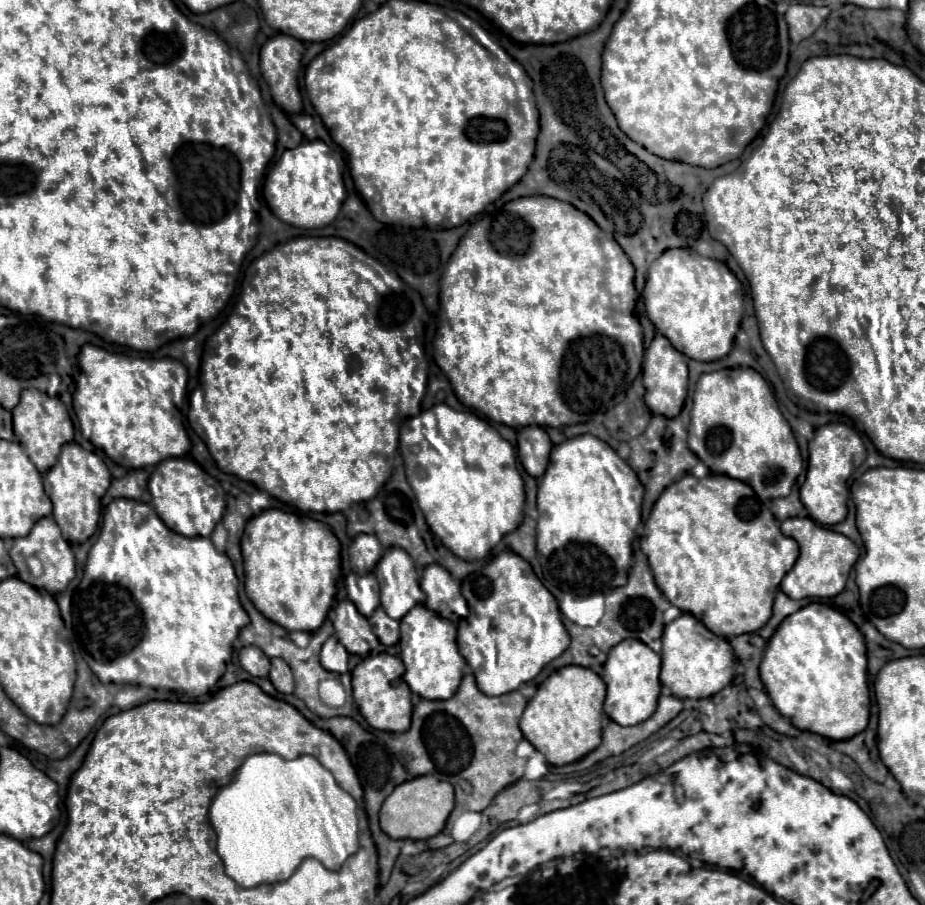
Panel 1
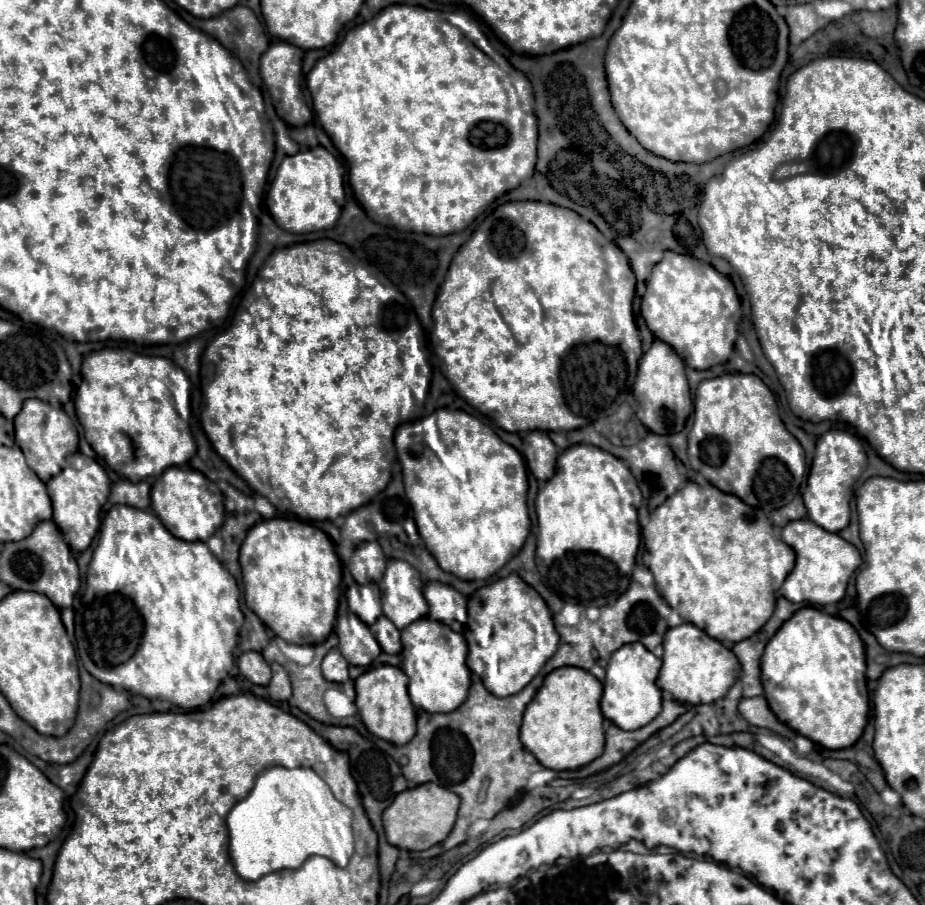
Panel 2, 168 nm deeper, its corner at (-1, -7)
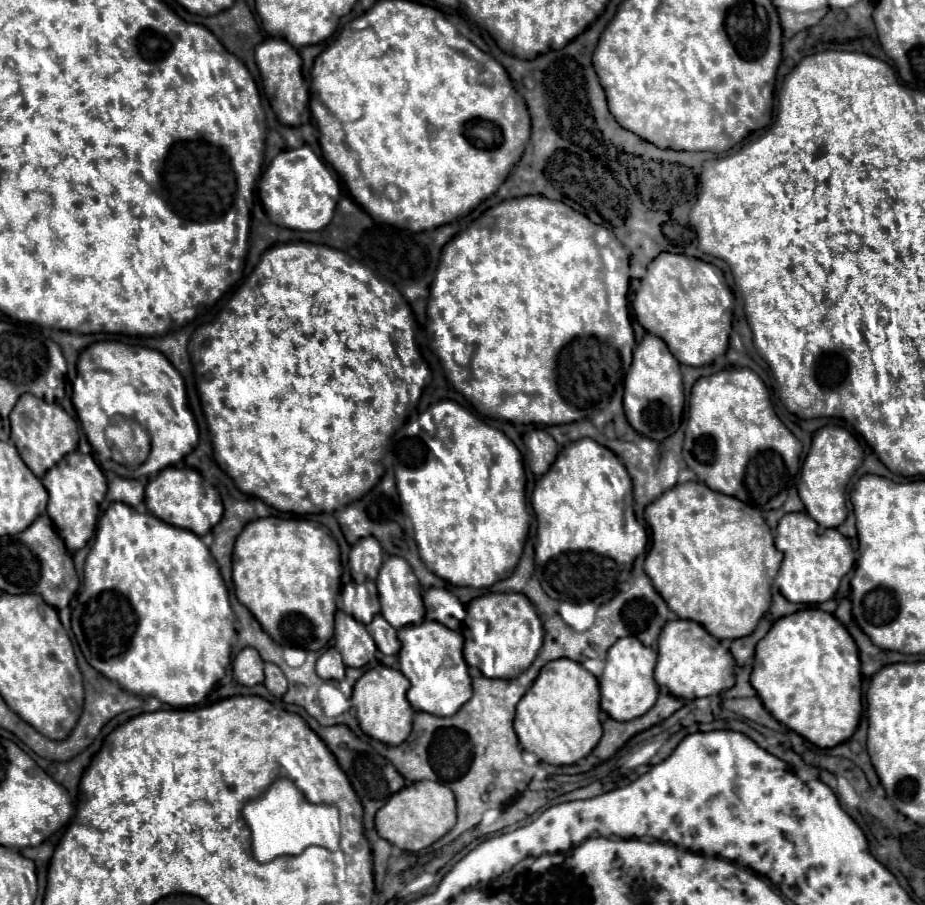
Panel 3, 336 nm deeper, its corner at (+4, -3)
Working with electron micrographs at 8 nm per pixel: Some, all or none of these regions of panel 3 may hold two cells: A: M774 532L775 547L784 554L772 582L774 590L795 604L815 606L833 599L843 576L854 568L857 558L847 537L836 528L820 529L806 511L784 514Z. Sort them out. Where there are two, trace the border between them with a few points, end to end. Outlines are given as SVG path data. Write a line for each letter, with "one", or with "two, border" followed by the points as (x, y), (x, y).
A: one

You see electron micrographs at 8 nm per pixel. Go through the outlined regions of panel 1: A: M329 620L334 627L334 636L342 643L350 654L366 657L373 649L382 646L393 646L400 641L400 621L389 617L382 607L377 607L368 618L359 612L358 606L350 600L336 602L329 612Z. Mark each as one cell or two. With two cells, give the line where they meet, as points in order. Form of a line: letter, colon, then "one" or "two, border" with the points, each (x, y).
A: two, border (368, 618), (370, 627), (381, 644)

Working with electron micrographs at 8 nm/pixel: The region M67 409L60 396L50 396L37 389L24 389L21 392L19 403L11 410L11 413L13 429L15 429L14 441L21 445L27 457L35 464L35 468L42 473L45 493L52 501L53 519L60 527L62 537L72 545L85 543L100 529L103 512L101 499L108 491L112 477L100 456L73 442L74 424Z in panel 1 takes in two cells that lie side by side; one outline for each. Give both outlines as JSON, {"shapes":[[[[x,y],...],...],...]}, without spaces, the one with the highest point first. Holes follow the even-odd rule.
{"shapes":[[[[24,389],[19,403],[11,410],[14,441],[21,445],[42,476],[56,464],[63,445],[73,442],[74,424],[67,409],[60,396],[50,396],[37,389]]],[[[69,442],[63,445],[56,464],[42,476],[45,493],[52,501],[53,519],[70,545],[85,543],[100,529],[103,512],[101,499],[112,481],[103,461],[96,453],[87,451],[76,442]]]]}

